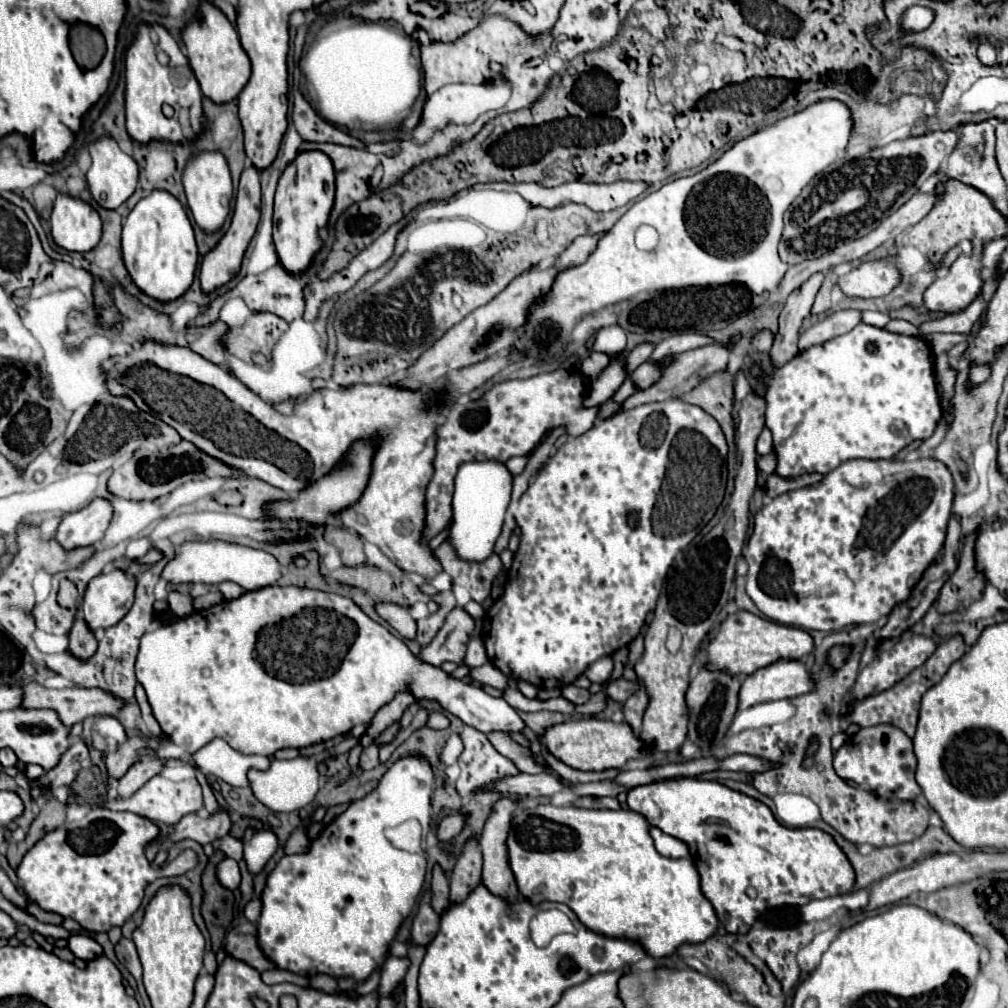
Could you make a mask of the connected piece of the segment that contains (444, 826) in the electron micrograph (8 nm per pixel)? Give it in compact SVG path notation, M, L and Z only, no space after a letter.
M459 813L445 817L445 819L439 823L439 829L437 829L437 841L439 841L439 843L451 841L455 835L459 835L459 831L463 829L463 823L465 823L465 817L459 815Z

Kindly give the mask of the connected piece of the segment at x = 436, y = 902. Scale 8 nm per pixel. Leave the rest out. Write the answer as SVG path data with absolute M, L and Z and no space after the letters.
M435 865L433 867L433 909L437 913L441 913L443 909L447 909L449 905L449 881L445 875L441 875L441 867Z

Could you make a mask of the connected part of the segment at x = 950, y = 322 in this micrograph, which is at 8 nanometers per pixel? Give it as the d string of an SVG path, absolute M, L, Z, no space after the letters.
M989 269L985 271L985 285L981 295L967 307L967 311L959 313L959 315L945 315L945 317L937 317L931 321L925 321L919 325L919 333L967 333L973 329L973 325L979 321L981 311L985 309L987 301L991 299L993 291L997 289L999 279L995 279Z

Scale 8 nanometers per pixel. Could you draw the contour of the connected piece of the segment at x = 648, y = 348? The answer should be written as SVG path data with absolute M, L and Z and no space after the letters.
M641 343L641 345L637 345L631 353L627 353L627 369L629 371L637 369L643 361L647 361L651 357L653 349L655 349L653 343Z

